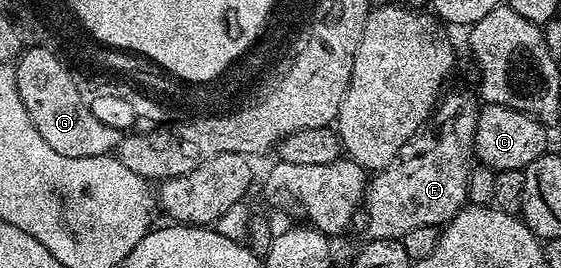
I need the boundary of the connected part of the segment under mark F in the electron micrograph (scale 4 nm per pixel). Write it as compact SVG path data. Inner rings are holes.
M473 92L448 93L441 98L436 111L430 114L430 120L410 140L408 152L399 156L387 169L379 169L369 178L366 195L360 206L360 221L362 217L367 238L393 241L408 235L408 231L416 227L445 226L467 204L466 188L472 168L472 142L480 101Z

